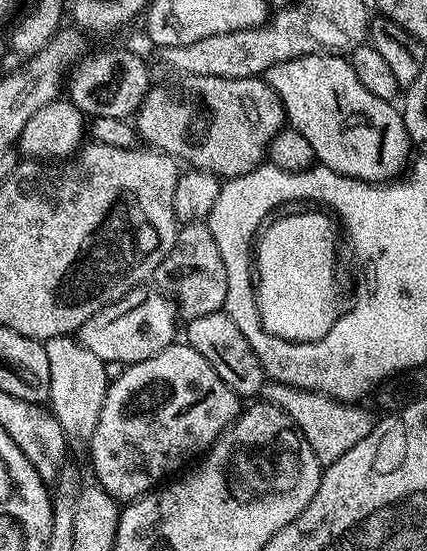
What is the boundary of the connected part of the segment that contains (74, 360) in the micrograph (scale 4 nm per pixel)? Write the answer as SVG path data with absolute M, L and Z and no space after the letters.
M73 336L50 338L44 347L49 365L48 409L59 420L70 443L88 443L95 432L95 424L99 422L99 412L111 381L111 374L105 371L108 370L106 363L101 362L95 352L87 352L87 348L83 348Z

